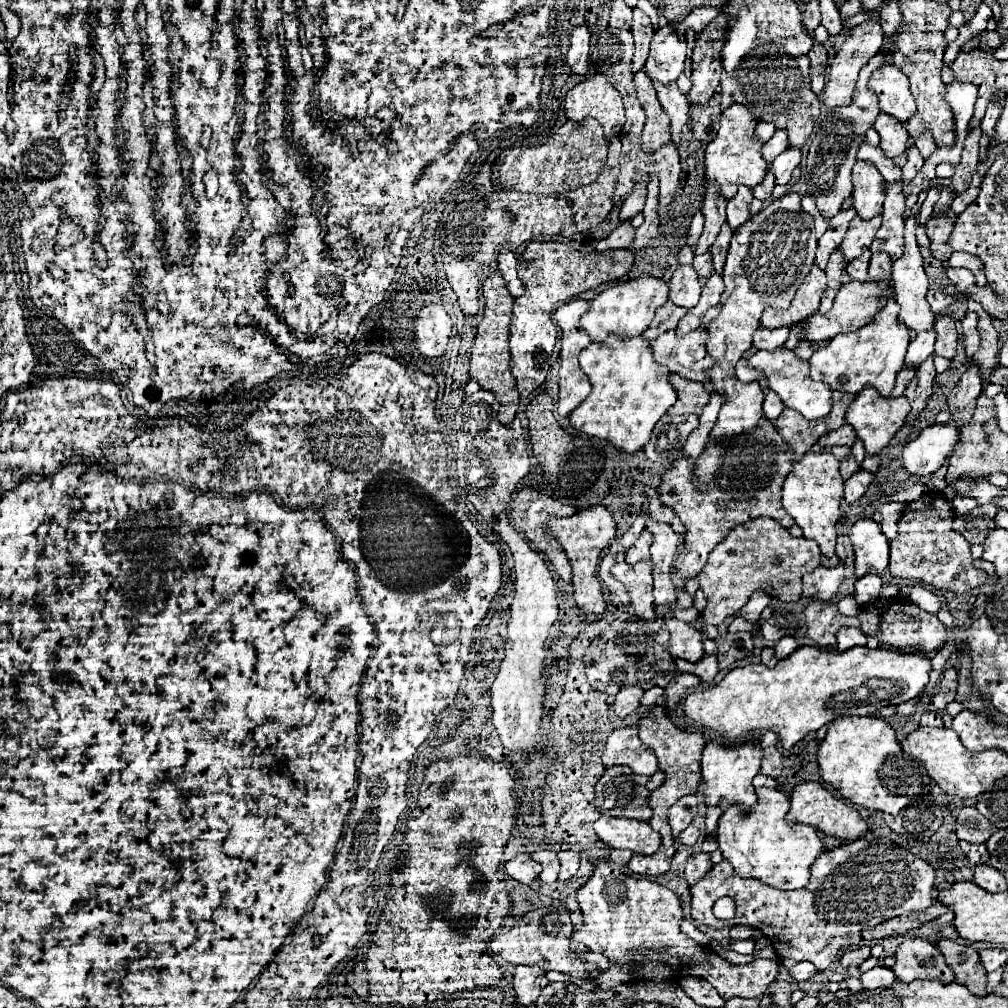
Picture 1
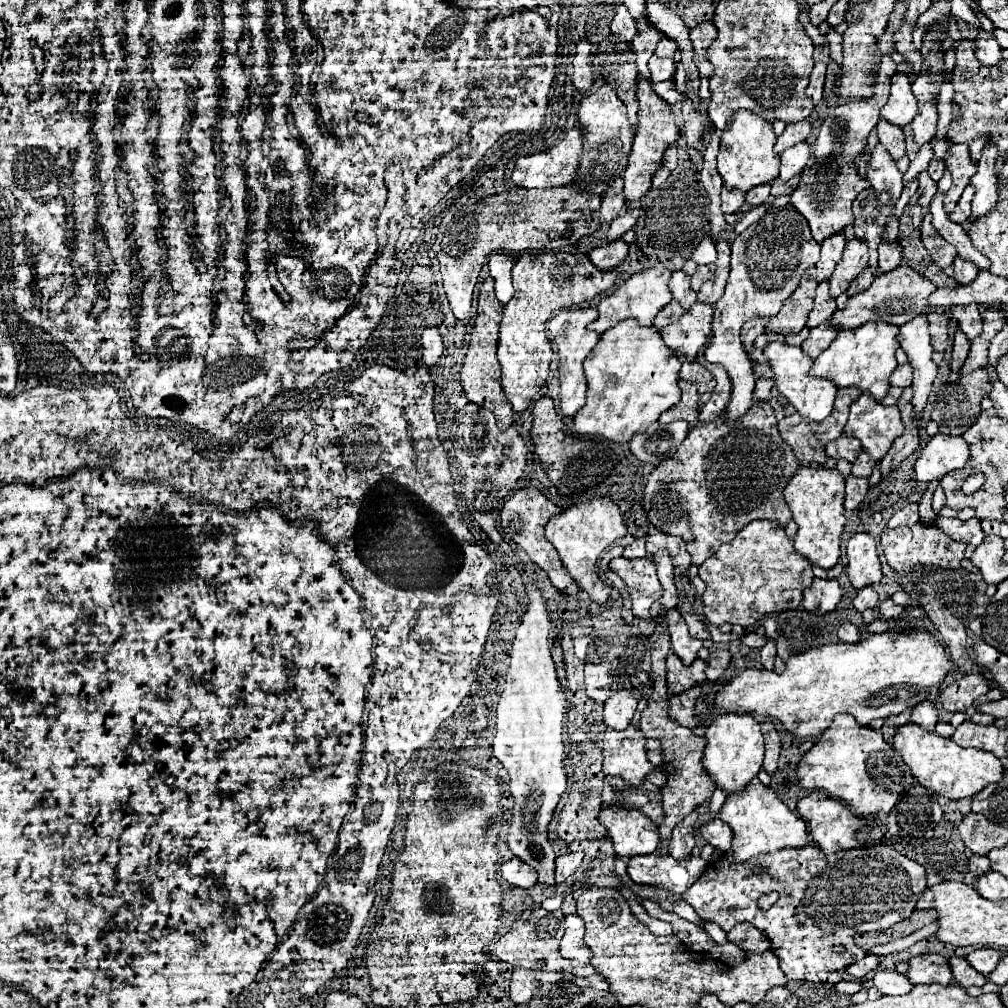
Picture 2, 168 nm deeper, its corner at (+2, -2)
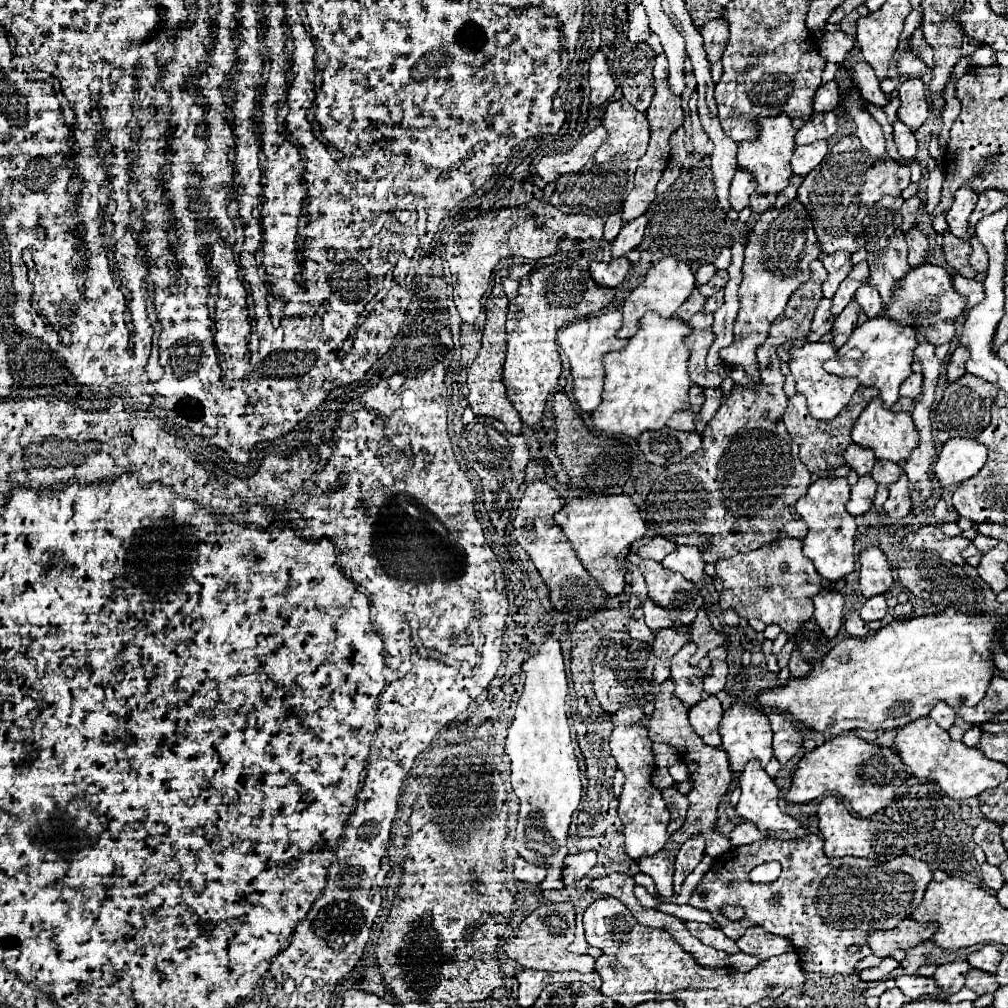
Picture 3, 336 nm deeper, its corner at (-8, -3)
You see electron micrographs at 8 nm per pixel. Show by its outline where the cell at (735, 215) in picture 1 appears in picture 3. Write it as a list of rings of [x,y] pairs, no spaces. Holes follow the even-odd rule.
[[[738,169],[730,185],[730,205],[736,211],[742,211],[750,205],[750,195],[756,191],[756,181],[744,169]]]

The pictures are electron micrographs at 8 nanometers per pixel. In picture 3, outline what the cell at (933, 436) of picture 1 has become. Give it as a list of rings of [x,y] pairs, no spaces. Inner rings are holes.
[[[948,439],[934,463],[934,475],[942,487],[954,487],[970,479],[986,463],[986,447],[976,439]]]

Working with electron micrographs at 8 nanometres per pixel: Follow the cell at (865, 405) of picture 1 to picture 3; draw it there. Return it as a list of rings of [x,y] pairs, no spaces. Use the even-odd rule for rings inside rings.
[[[876,397],[868,403],[868,407],[860,413],[858,421],[852,427],[852,441],[862,447],[870,447],[876,455],[876,459],[888,459],[894,463],[902,463],[910,457],[910,453],[918,447],[918,431],[914,427],[914,421],[910,413],[894,413],[884,407],[884,403]]]

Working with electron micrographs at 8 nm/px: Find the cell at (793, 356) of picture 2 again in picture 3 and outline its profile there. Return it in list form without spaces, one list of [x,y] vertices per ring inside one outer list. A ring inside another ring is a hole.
[[[816,341],[816,343],[806,343],[802,347],[792,347],[790,349],[790,371],[792,371],[792,377],[796,381],[796,391],[802,393],[806,399],[808,399],[808,409],[810,409],[810,415],[814,419],[820,419],[820,421],[830,421],[834,419],[850,401],[852,393],[858,389],[858,383],[856,379],[848,379],[848,377],[836,377],[836,375],[830,375],[824,371],[824,361],[834,357],[836,355],[836,349],[830,345],[830,343],[824,343],[824,341]]]

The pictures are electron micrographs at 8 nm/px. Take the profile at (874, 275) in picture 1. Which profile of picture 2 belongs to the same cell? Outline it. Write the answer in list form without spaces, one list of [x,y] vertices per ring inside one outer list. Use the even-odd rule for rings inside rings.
[[[882,242],[878,246],[878,254],[880,254],[880,262],[878,262],[880,272],[890,272],[890,270],[898,268],[902,258],[904,258],[898,242]]]

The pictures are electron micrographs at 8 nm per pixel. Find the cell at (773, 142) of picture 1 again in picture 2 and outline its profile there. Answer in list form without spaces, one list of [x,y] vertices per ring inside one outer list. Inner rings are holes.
[[[806,118],[806,120],[802,120],[802,122],[796,122],[796,124],[788,124],[786,130],[784,130],[784,134],[778,136],[778,142],[776,142],[776,146],[774,146],[776,154],[780,154],[780,152],[784,152],[786,148],[790,148],[790,146],[794,146],[794,144],[806,140],[806,136],[810,134],[810,128],[812,128],[812,120],[810,120],[810,118]]]

